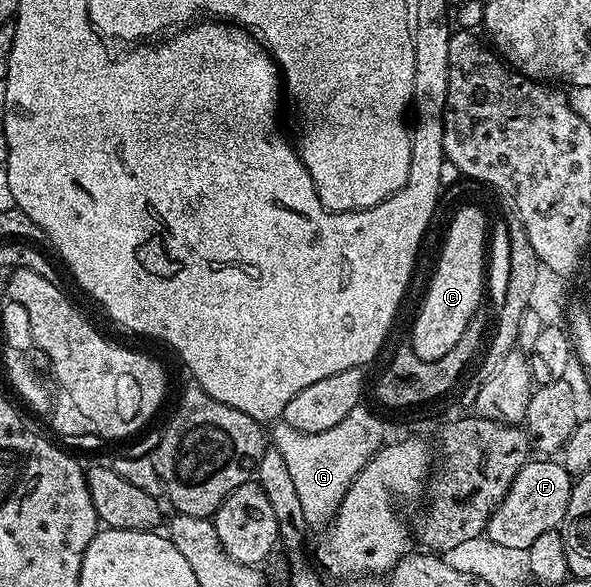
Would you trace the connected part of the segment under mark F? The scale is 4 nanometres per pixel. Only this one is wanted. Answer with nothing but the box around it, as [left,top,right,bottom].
[486,458,574,549]

